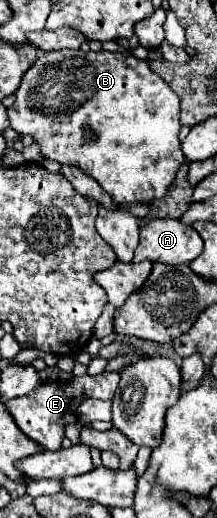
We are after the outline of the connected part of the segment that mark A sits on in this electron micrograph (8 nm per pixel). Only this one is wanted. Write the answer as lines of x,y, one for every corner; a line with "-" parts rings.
151,219
141,227
141,243
133,261
157,261
165,265
191,263
201,255
199,233
179,219

